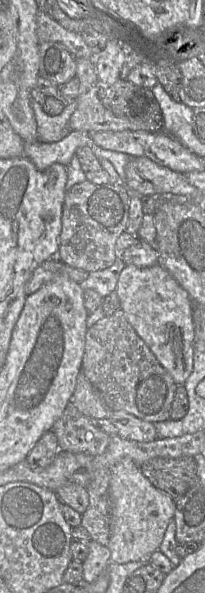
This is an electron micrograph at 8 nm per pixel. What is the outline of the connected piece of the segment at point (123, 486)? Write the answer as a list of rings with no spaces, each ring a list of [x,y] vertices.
[[[124,458],[112,467],[109,498],[110,538],[107,546],[111,551],[110,561],[124,564],[150,559],[152,553],[159,549],[166,528],[174,518],[175,500],[153,486],[130,458]]]

